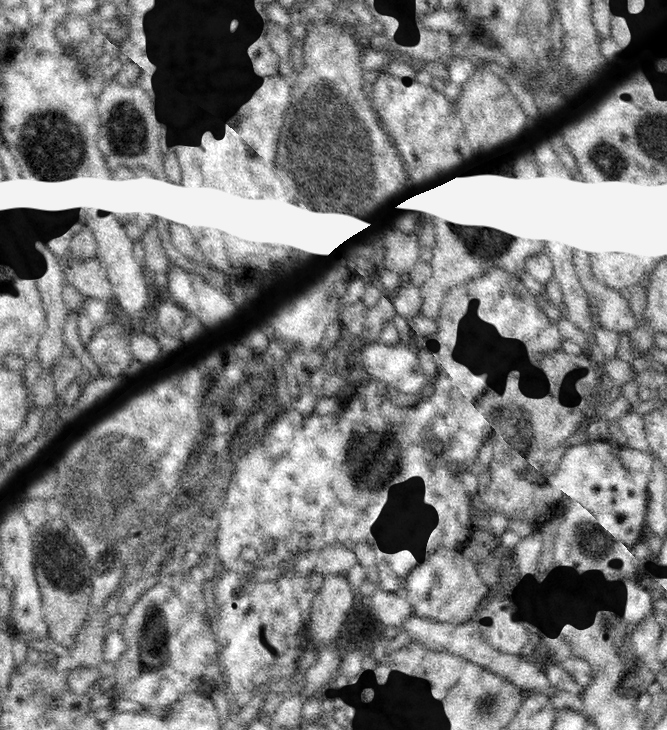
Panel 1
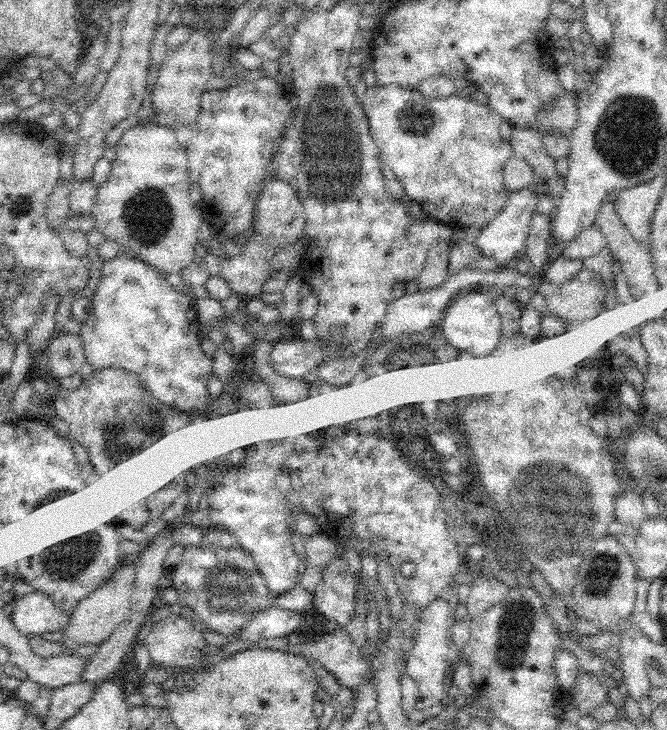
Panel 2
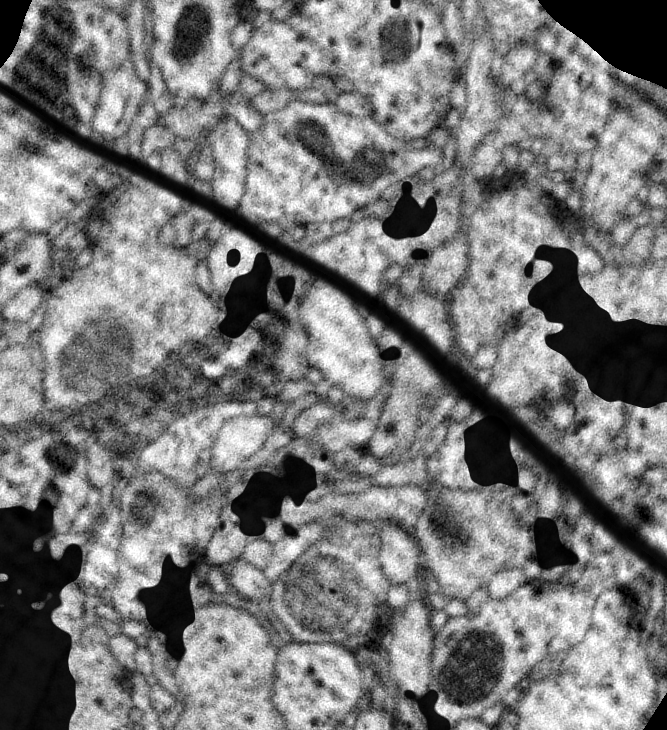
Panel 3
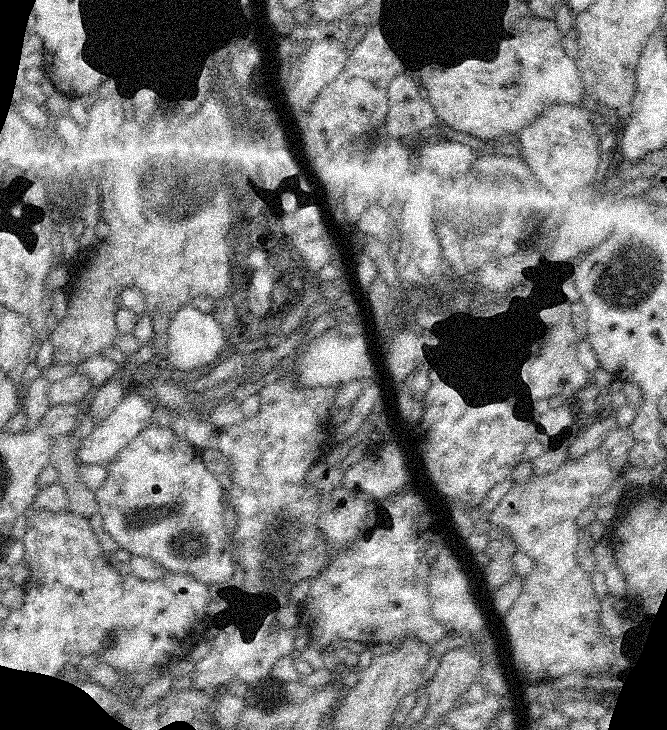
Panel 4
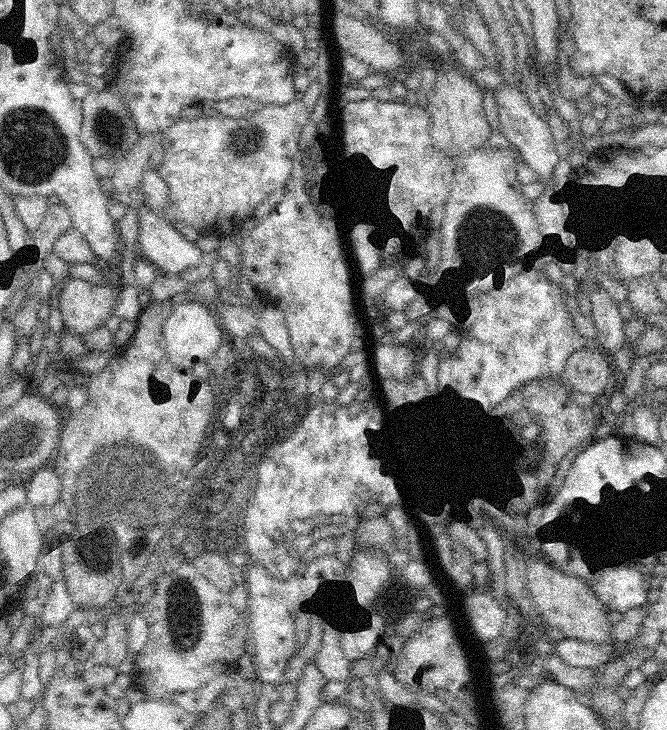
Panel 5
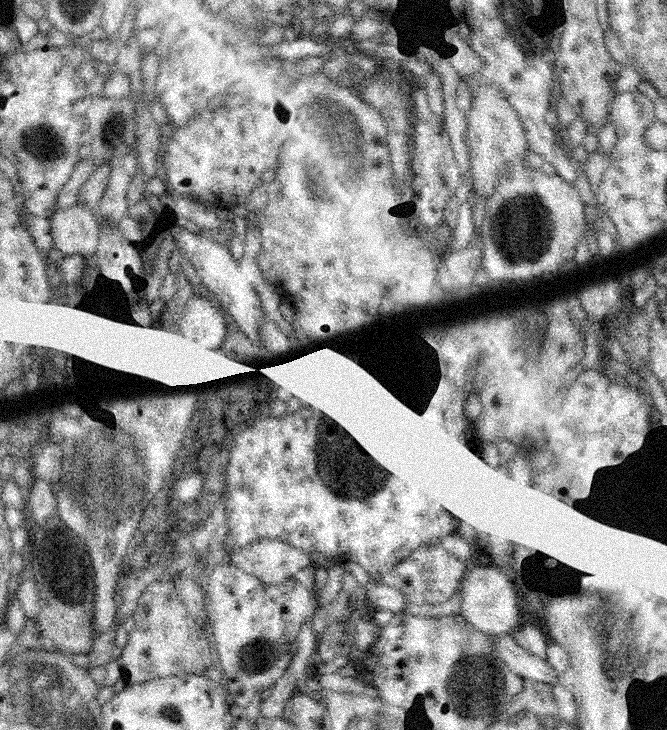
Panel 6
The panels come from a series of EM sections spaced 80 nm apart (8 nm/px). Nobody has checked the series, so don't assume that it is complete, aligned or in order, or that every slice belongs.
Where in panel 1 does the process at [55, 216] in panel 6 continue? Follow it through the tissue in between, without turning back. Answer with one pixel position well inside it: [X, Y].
[90, 280]

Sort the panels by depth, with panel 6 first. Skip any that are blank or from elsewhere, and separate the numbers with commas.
6, 1, 5, 2, 4, 3

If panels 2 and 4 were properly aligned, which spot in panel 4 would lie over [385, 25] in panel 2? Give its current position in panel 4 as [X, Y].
[179, 646]

